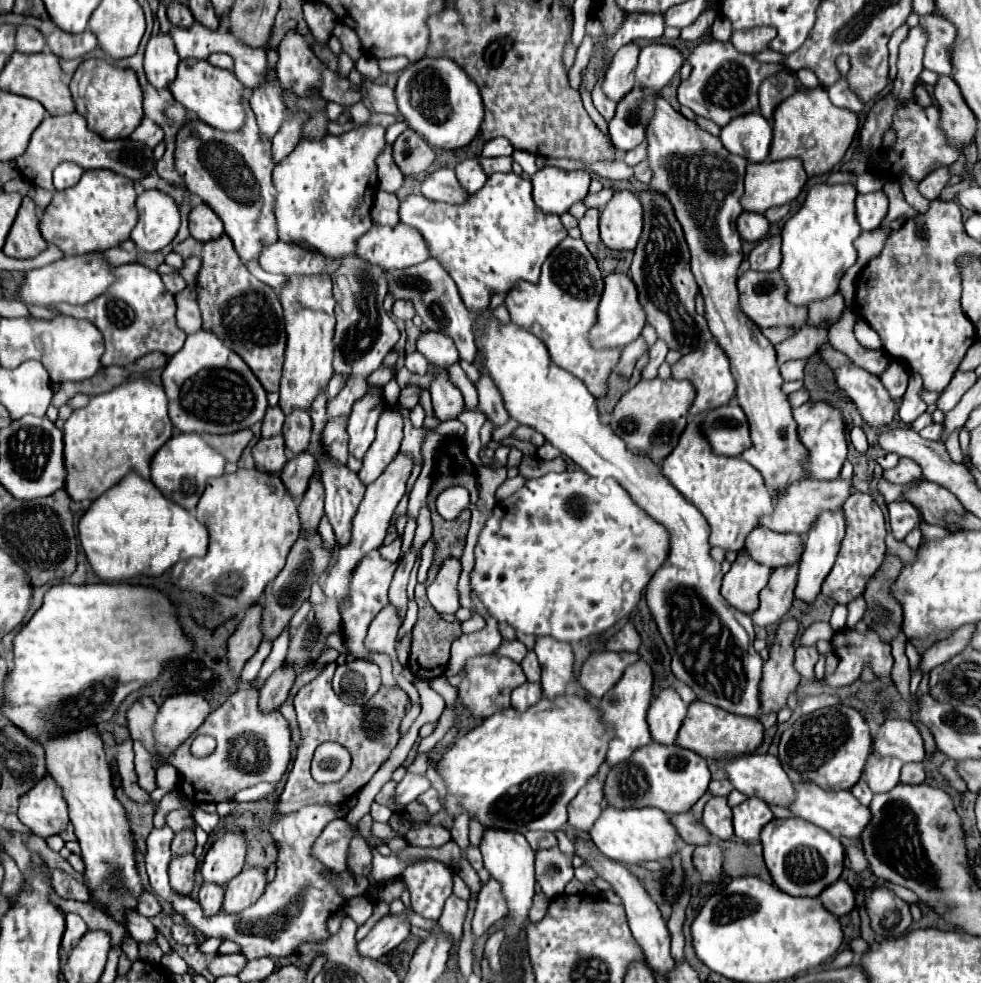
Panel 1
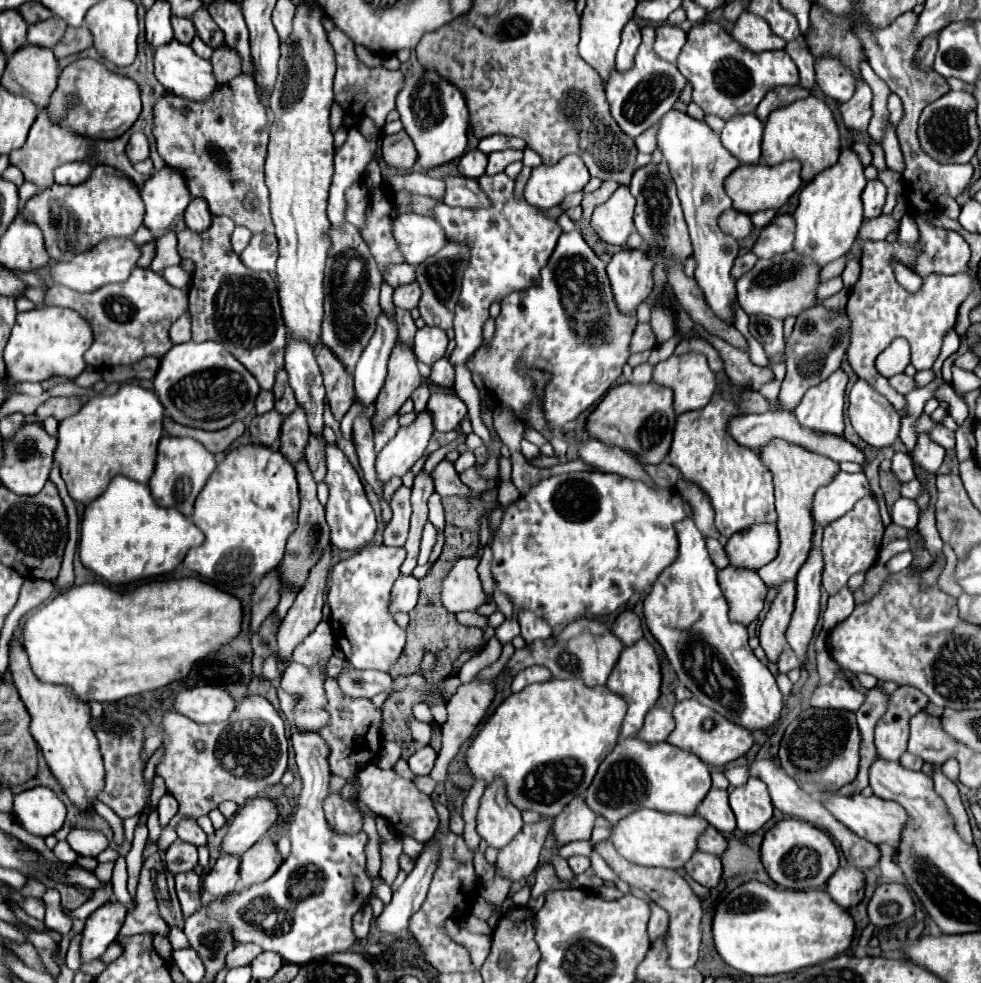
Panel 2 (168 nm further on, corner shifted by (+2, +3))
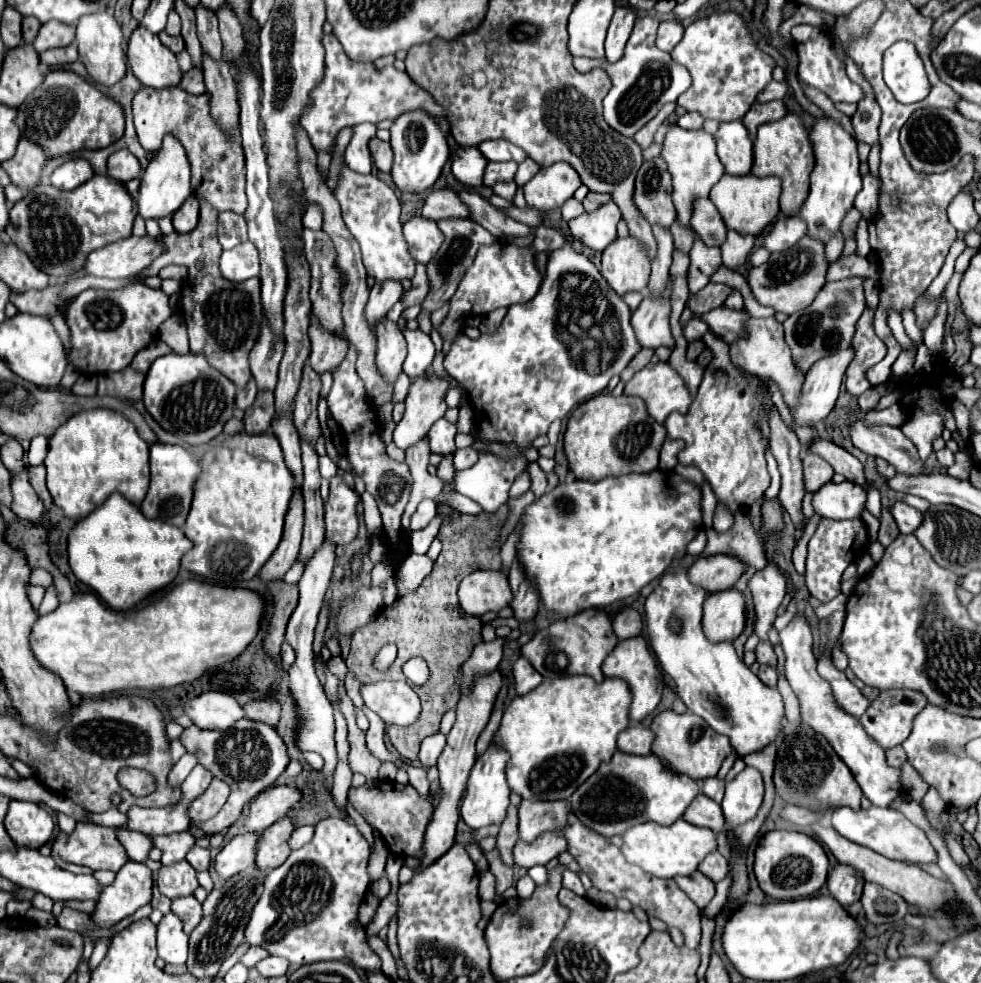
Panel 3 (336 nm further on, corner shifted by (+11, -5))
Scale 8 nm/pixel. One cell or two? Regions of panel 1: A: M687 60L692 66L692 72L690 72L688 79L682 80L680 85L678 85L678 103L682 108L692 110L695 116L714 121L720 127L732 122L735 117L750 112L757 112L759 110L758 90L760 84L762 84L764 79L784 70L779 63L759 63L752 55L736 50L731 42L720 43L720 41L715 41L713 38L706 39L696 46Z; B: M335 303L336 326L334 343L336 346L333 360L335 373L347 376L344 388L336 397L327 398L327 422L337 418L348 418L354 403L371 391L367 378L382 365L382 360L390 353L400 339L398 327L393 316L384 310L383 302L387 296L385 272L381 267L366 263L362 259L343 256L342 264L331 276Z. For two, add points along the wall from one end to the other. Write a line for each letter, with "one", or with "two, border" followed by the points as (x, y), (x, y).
A: one
B: one

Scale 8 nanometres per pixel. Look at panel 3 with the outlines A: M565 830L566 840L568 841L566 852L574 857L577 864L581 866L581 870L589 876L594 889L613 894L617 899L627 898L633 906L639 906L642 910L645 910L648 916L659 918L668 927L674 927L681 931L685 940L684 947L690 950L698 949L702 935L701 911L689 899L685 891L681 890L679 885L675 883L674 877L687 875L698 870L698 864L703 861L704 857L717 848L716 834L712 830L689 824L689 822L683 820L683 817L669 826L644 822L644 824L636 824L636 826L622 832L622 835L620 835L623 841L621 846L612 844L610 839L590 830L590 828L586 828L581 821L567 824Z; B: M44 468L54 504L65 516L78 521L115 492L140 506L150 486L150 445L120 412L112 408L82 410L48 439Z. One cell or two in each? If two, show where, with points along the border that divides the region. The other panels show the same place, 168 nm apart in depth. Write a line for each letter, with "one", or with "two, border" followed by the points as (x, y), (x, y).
A: two, border (619, 846), (621, 854), (630, 863), (657, 877), (670, 877), (673, 879)
B: one

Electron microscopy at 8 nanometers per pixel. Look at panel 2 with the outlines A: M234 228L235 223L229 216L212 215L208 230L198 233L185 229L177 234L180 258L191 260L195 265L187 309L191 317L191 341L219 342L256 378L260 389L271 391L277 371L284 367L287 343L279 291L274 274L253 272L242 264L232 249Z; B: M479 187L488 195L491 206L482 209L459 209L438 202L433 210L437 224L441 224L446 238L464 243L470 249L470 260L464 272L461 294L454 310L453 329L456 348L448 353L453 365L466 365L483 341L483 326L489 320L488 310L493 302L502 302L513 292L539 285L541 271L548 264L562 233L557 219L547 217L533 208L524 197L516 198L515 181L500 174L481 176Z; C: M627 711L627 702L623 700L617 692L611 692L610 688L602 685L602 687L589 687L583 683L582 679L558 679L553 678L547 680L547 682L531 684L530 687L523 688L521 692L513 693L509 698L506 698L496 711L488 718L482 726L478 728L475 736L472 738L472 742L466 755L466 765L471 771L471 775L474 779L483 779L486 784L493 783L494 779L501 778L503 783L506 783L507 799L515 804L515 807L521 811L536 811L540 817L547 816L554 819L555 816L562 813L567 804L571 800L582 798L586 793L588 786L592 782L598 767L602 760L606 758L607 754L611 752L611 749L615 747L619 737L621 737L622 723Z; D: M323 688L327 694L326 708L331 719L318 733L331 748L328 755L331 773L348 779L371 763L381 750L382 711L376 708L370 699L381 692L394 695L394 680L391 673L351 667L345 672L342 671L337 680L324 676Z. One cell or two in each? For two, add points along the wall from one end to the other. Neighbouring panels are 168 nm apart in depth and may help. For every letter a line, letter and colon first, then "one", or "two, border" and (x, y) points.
A: one
B: one
C: one
D: two, border (337, 680), (338, 687), (344, 694), (352, 697), (367, 697), (369, 699)

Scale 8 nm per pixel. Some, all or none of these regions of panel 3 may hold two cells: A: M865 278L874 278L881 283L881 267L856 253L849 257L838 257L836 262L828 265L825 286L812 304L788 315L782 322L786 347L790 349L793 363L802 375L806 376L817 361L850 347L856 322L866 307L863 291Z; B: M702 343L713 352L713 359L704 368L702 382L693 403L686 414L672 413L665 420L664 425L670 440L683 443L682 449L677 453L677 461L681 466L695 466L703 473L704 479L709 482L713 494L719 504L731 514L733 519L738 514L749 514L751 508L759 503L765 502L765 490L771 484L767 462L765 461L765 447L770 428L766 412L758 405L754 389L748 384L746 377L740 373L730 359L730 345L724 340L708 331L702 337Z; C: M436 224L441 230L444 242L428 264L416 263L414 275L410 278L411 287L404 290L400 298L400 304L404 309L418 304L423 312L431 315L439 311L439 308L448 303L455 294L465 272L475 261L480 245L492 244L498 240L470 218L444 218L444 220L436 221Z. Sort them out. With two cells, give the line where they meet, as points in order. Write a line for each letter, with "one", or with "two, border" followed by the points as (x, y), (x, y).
A: two, border (864, 278), (861, 276), (850, 276), (826, 282)
B: one
C: two, border (426, 264), (425, 274), (429, 289), (421, 304)

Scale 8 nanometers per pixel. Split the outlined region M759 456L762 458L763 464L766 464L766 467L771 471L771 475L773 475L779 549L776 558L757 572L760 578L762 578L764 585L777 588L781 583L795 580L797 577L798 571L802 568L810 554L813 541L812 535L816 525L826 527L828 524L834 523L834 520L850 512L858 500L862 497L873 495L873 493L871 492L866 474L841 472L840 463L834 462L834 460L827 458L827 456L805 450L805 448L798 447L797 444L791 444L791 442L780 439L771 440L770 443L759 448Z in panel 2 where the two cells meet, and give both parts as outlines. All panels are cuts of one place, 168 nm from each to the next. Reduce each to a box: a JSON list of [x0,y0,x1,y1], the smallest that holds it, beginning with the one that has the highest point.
[[757,439,840,588],[811,472,873,527]]

